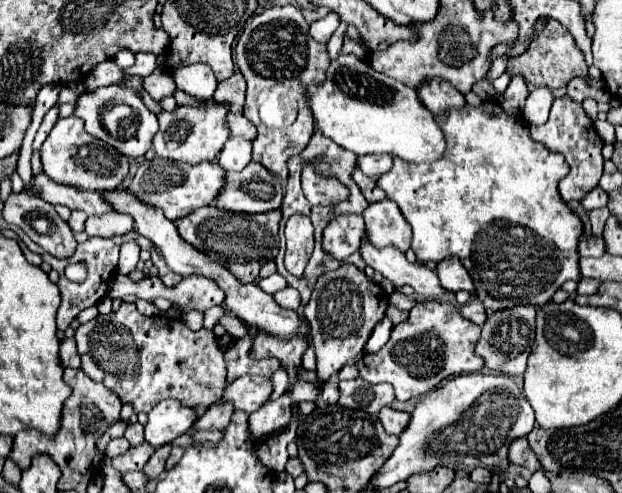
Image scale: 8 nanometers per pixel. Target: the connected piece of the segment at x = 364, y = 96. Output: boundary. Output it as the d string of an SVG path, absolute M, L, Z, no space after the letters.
M341 54L331 66L327 68L327 82L323 86L307 88L307 98L313 110L315 124L319 126L321 134L335 140L345 150L351 150L359 156L363 154L389 154L403 158L407 162L435 162L445 152L445 136L435 122L431 110L423 106L417 92L403 82L397 82L381 72L375 72L367 62L355 58L353 54Z

